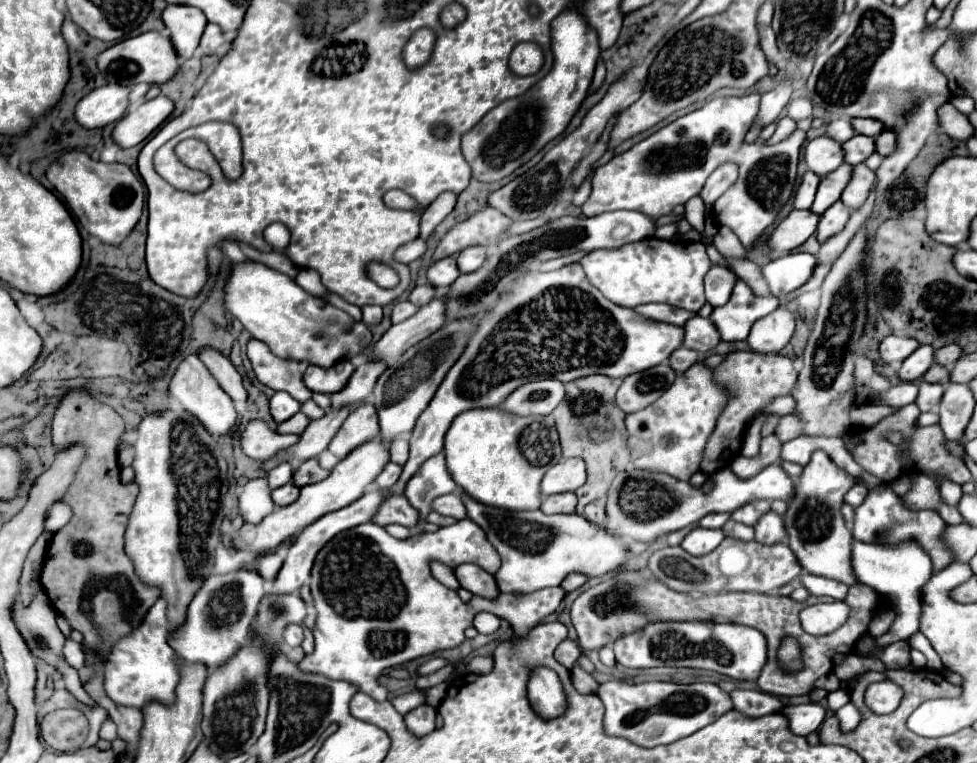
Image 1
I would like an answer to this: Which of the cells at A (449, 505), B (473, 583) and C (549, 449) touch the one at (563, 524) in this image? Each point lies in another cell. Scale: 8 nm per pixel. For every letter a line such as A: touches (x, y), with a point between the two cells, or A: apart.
A: touches (463, 503)
B: touches (497, 584)
C: touches (496, 507)

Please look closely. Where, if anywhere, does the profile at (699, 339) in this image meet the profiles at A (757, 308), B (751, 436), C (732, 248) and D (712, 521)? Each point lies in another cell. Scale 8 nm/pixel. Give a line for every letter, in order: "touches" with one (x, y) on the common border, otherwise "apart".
A: touches (716, 329)
B: apart
C: apart
D: apart

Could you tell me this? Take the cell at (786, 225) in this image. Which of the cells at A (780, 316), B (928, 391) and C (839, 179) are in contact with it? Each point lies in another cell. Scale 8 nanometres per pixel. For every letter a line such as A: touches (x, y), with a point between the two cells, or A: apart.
A: apart
B: apart
C: touches (814, 213)

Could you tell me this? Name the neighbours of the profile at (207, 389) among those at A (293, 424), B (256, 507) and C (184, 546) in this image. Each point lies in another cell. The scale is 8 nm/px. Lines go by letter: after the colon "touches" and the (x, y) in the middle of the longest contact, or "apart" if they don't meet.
A: apart
B: apart
C: touches (199, 422)

